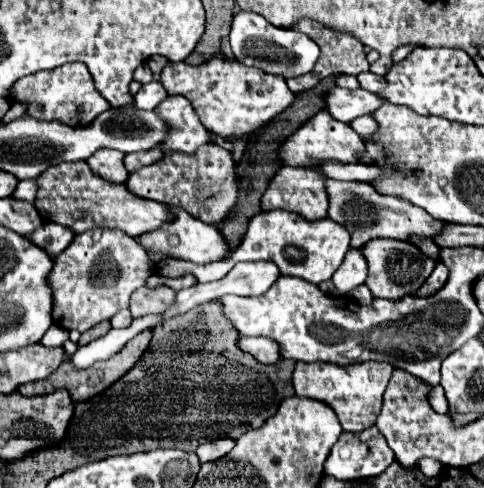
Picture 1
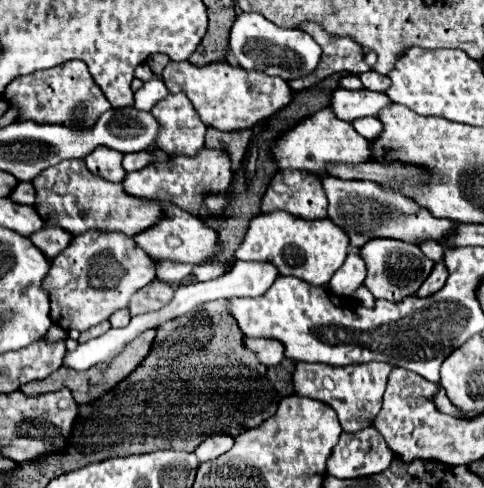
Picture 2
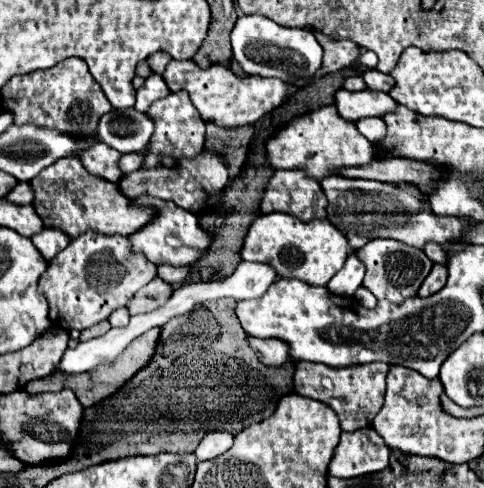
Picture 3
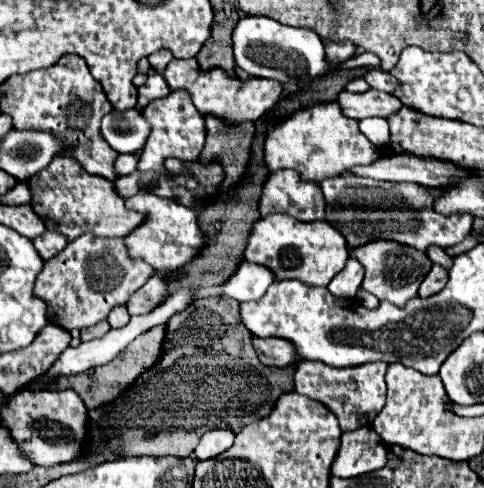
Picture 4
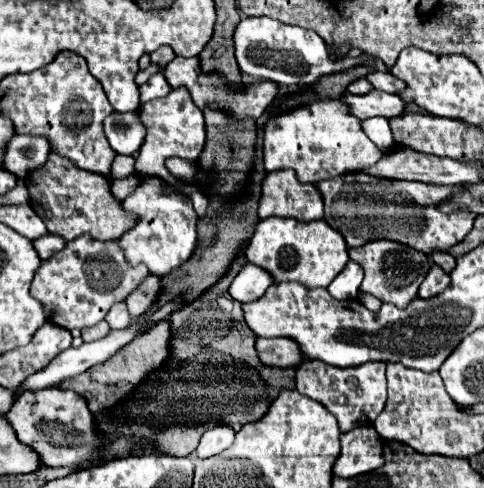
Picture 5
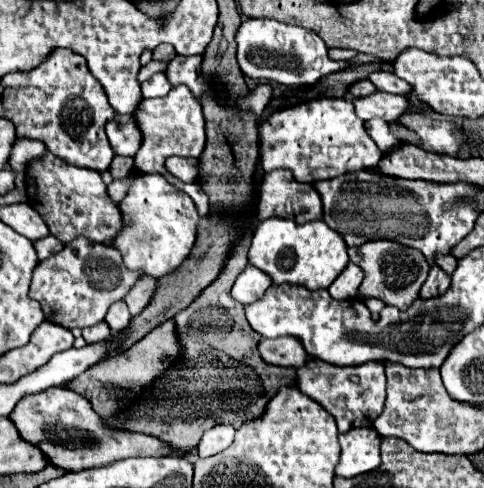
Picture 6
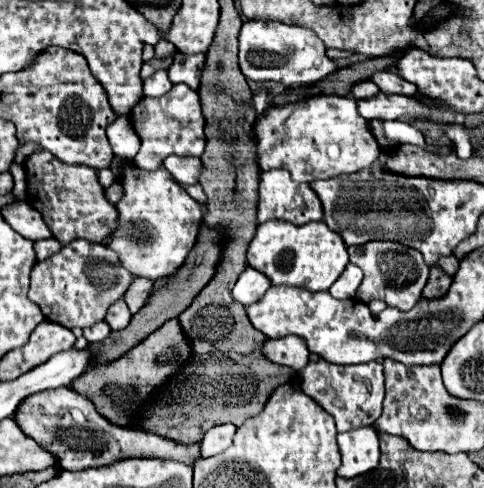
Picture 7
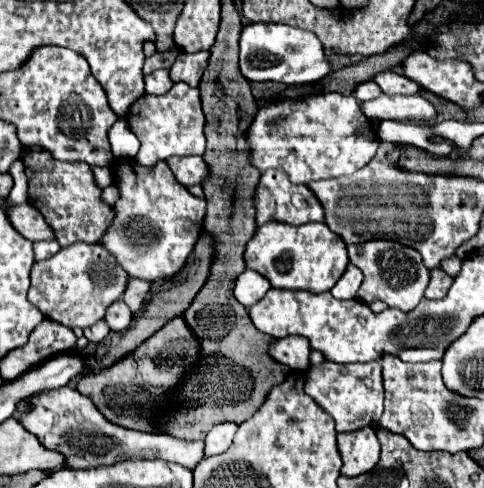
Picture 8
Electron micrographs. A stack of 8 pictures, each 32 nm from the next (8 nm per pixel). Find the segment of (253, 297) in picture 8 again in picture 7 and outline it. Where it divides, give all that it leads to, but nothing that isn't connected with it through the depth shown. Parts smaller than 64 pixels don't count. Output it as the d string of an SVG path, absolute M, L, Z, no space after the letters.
M248 266L248 268L238 276L236 286L232 288L232 296L234 296L240 304L250 306L250 304L258 302L258 300L266 294L268 288L270 288L270 280L268 280L262 272L258 272L258 270L254 270L254 268Z

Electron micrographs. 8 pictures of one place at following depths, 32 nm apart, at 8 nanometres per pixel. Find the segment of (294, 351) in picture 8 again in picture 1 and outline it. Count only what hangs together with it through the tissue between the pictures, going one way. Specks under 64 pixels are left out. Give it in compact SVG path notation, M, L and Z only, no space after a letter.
M240 338L240 348L244 352L250 352L256 360L260 360L262 364L276 364L282 356L280 356L280 348L276 348L274 340L268 338Z

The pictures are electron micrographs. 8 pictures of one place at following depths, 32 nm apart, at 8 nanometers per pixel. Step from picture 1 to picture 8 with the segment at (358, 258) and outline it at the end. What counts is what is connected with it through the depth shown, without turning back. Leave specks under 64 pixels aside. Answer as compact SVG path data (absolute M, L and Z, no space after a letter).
M348 264L346 272L342 274L342 278L338 280L338 284L336 284L330 292L332 292L332 296L338 298L338 300L356 298L358 290L360 290L360 284L362 284L362 272L360 272L356 266Z

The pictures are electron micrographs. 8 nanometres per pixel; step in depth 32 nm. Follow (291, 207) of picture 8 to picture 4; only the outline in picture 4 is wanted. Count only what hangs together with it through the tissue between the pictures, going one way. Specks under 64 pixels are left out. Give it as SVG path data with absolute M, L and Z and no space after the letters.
M276 170L268 176L260 198L260 216L286 214L300 222L324 218L324 196L316 182L304 182L294 170Z

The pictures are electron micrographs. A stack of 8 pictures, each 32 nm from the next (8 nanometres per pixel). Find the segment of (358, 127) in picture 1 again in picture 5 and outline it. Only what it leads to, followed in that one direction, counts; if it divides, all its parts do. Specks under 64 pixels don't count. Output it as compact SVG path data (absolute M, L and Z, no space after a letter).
M384 118L364 120L364 122L362 122L362 128L364 128L364 132L368 134L368 138L370 138L382 152L386 152L388 148L394 146L394 136L392 136L392 130L390 130L388 120L384 120Z

